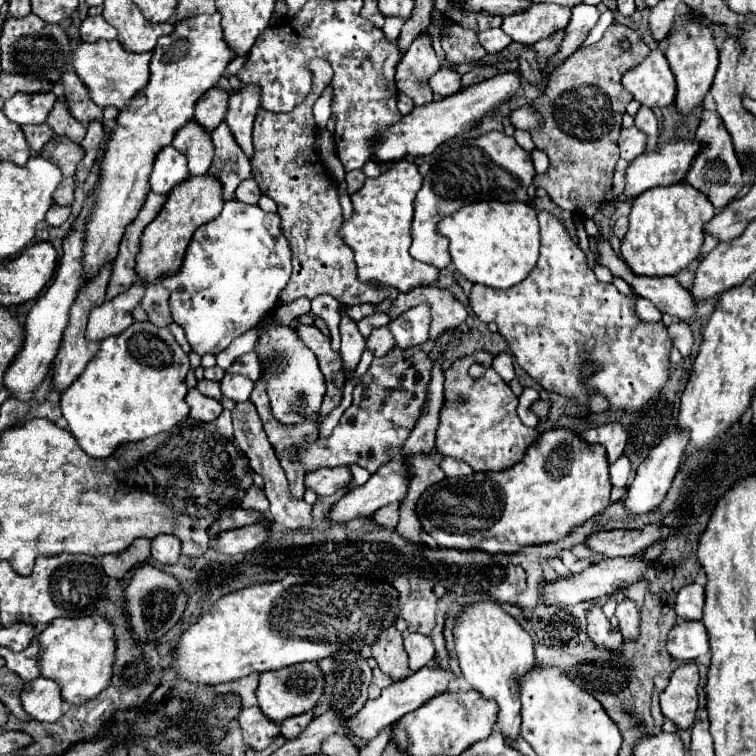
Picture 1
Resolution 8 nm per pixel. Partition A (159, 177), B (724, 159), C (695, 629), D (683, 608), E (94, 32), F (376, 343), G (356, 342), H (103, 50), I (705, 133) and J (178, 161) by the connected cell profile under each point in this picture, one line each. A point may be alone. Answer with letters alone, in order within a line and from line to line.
A J
B I
C
D
E
F
G
H

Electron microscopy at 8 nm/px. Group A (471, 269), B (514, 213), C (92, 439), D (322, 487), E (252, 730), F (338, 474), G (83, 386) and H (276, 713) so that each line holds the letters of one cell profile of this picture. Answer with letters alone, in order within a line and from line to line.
A B
C G
D F
E
H

